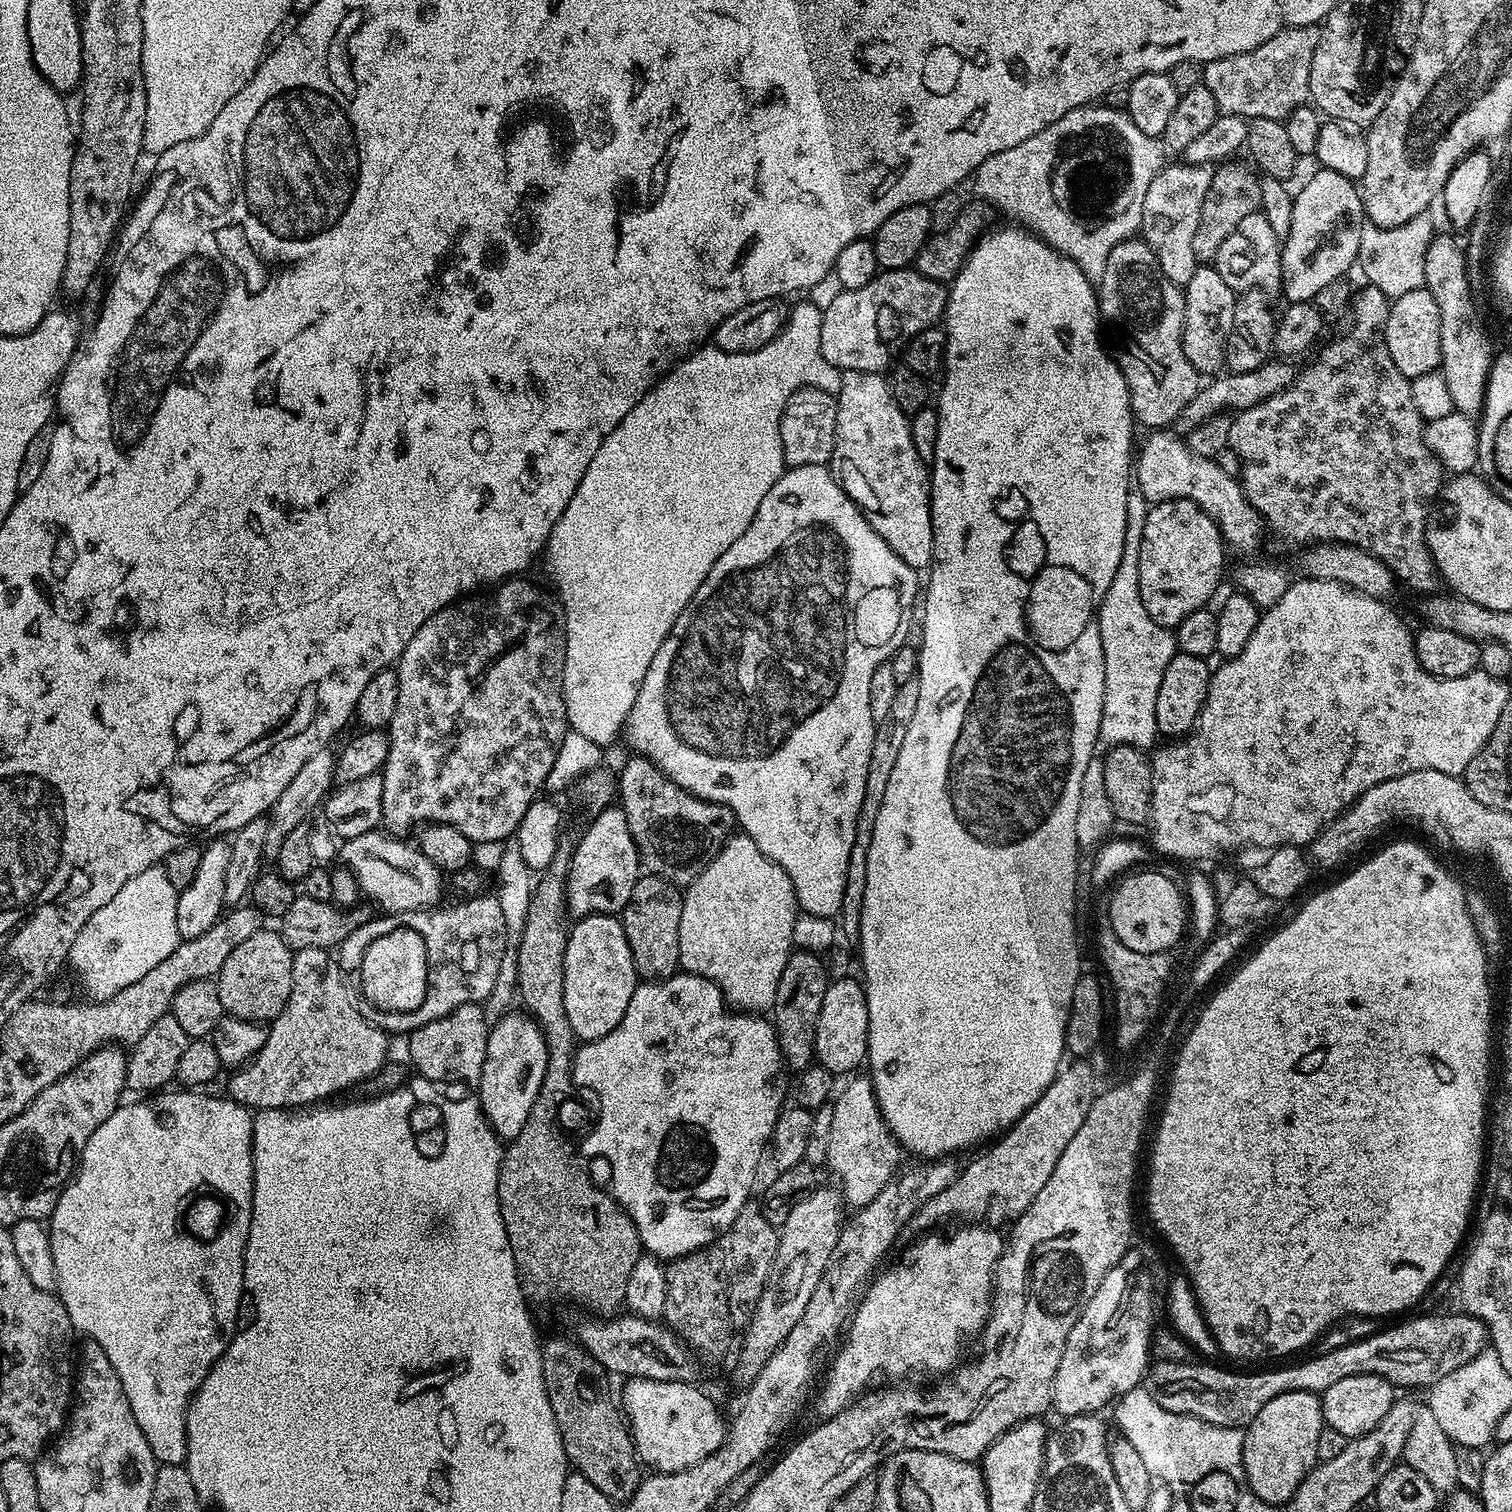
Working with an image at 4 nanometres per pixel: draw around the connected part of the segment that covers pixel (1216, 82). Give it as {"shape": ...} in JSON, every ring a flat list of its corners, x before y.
{"shape":[[1314,24,1284,28,1254,50,1207,61,1202,68,1202,83,1214,94,1214,102,1225,116,1285,121,1295,108,1309,103,1310,62,1314,62,1319,37,1320,28]]}

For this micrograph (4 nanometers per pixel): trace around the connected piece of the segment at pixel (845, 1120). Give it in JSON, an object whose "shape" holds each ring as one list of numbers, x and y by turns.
{"shape":[[856,1074,844,1089,835,1093,830,1107,830,1154,827,1171,837,1176,840,1195,849,1209,864,1208,890,1182,890,1178,901,1167,900,1142,892,1136,874,1094,874,1086,867,1075]]}

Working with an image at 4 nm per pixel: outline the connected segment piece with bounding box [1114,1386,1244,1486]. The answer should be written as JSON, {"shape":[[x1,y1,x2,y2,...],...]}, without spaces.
{"shape":[[1144,1386,1122,1394,1115,1401,1115,1408,1119,1435,1125,1436,1130,1446,1138,1450,1142,1462,1146,1462,1146,1470,1150,1470,1157,1481,1169,1486,1191,1486,1206,1478,1206,1474,1215,1472,1225,1472,1230,1478,1244,1480,1244,1432,1241,1429,1214,1426,1202,1422,1202,1418,1174,1414,1158,1406]]}

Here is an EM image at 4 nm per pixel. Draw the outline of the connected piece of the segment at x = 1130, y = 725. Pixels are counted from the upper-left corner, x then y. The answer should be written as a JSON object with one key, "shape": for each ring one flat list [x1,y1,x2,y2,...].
{"shape":[[1129,491,1126,498,1126,542,1122,550,1122,562,1118,562,1118,570,1114,570,1114,579,1110,586,1103,589,1098,612,1106,670,1100,740,1108,746,1129,744,1141,750,1151,749,1157,743,1158,686,1162,686,1162,674,1166,674,1170,658,1174,658,1178,651,1175,635,1154,622,1154,618,1146,614,1146,606,1142,606,1142,590,1138,586,1138,562,1142,530,1146,530,1149,507,1147,498,1141,492]]}

